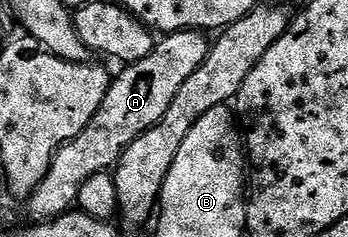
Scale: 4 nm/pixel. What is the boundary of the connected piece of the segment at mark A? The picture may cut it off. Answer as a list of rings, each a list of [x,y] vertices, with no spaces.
[[[184,29],[181,33],[161,36],[153,44],[146,59],[125,64],[121,68],[124,70],[113,76],[112,86],[106,91],[106,99],[102,99],[102,107],[98,107],[94,119],[90,119],[90,123],[86,123],[86,127],[76,138],[68,141],[56,152],[47,175],[30,196],[28,206],[35,220],[51,220],[69,212],[79,200],[82,183],[86,183],[86,180],[96,173],[111,170],[124,154],[124,149],[130,147],[130,143],[134,143],[138,135],[150,131],[150,127],[160,122],[162,115],[166,115],[166,107],[170,107],[174,95],[178,95],[178,90],[182,88],[182,83],[186,83],[186,79],[190,79],[190,75],[194,75],[194,71],[198,71],[198,67],[202,67],[202,63],[208,58],[210,41],[204,37],[207,36],[195,29]]]

